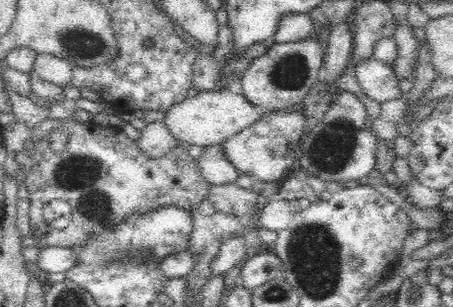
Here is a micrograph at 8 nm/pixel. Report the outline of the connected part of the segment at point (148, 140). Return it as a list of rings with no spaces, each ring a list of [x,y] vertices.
[[[156,120],[147,125],[141,132],[141,137],[136,141],[136,144],[149,158],[164,155],[170,149],[183,145],[180,140],[176,140],[171,135],[170,129],[162,120]]]

